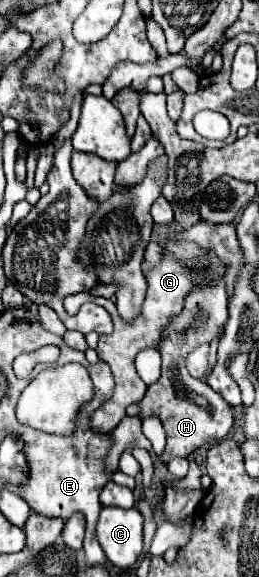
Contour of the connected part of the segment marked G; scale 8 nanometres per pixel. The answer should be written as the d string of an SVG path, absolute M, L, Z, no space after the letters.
M204 248L204 262L206 266L202 268L188 268L184 266L182 260L178 260L174 254L166 254L154 268L150 268L146 272L146 284L148 284L148 292L146 292L146 300L142 304L142 312L138 314L138 318L134 322L126 322L122 320L122 316L116 312L116 304L112 304L110 300L106 298L96 298L96 296L90 296L86 292L80 292L80 294L74 294L74 296L68 296L68 300L64 300L64 308L70 315L76 315L80 309L80 304L84 302L96 302L100 306L104 306L112 320L114 320L114 332L110 336L100 336L100 342L98 342L98 356L110 366L112 374L114 374L114 380L116 380L116 388L114 388L114 394L110 400L102 402L100 408L90 416L90 424L92 424L92 430L96 434L110 434L118 422L126 416L126 408L138 400L144 398L146 394L146 384L142 382L142 378L136 374L136 368L134 368L134 358L138 352L146 350L146 348L158 348L160 342L162 342L162 332L166 326L170 326L178 314L182 312L184 308L184 298L200 288L204 282L216 282L220 278L226 276L226 270L228 266L224 264L222 258L216 256L216 252L212 248Z

